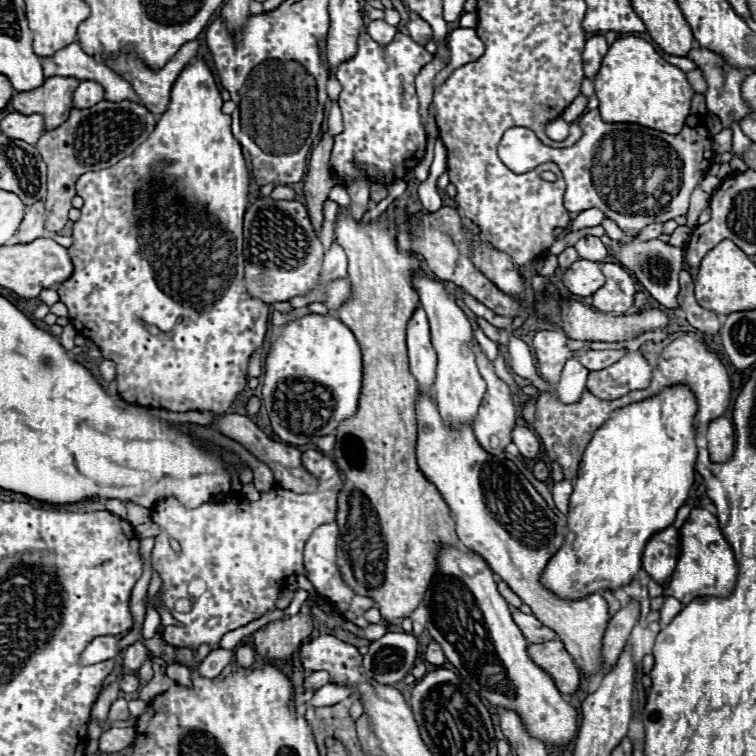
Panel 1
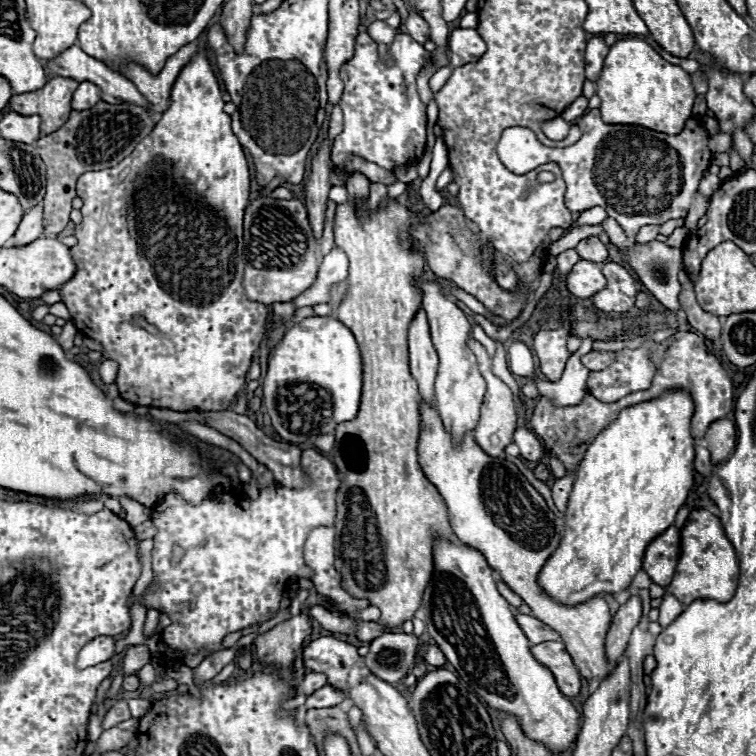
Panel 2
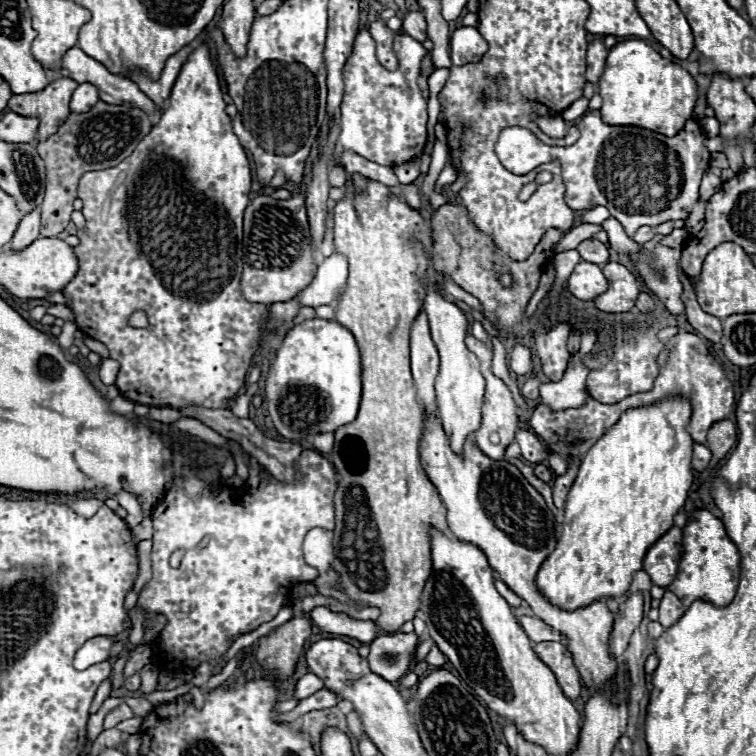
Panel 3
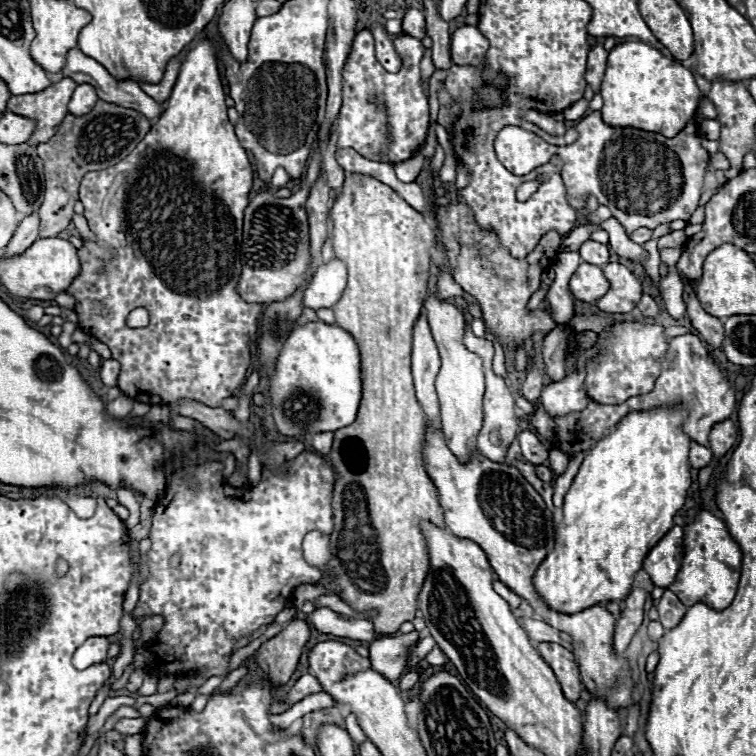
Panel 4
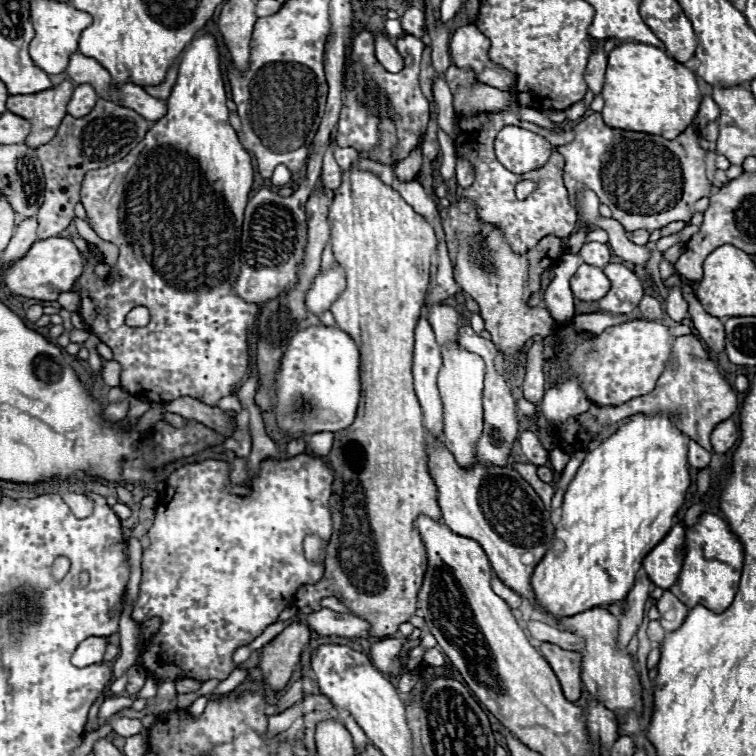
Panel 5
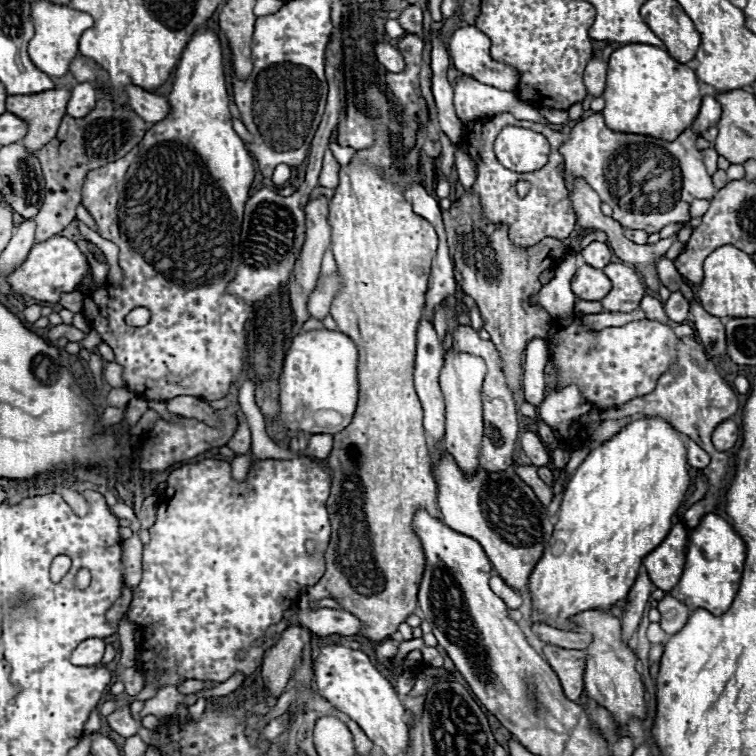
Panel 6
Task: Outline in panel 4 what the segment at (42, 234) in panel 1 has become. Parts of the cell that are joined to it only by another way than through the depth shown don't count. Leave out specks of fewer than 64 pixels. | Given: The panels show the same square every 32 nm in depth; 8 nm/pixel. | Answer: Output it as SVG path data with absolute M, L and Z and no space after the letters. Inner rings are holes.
M38 212L26 216L26 218L20 222L20 226L16 228L10 244L6 246L6 256L22 254L34 240L38 240L38 238L40 238L40 236L38 236L38 226L40 226L40 222L38 222Z

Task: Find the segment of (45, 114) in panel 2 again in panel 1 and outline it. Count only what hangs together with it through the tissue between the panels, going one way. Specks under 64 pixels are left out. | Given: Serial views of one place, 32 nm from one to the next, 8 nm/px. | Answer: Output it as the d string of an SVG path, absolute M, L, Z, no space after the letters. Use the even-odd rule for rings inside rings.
M46 78L42 86L26 92L18 92L12 98L12 106L20 114L42 114L44 130L54 130L66 122L72 110L72 94L78 88L80 80L76 78Z

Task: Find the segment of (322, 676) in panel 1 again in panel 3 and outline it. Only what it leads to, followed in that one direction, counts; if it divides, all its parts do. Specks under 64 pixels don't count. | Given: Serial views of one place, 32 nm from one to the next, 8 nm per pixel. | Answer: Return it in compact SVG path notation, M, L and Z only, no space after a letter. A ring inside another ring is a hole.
M308 672L306 676L302 676L302 678L298 680L298 684L296 684L296 688L294 688L292 698L306 698L306 696L310 696L310 694L318 692L322 686L324 686L322 678L320 678L320 676L316 676L316 674L310 674L310 672Z

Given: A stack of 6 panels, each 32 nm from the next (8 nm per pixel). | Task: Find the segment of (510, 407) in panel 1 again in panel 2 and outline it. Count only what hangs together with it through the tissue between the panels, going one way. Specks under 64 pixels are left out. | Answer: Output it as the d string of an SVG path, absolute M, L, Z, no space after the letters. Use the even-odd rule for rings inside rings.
M474 338L468 340L468 346L470 346L472 352L476 354L480 372L482 372L486 384L488 384L488 390L486 390L486 394L484 394L484 402L482 402L482 408L480 408L478 426L474 428L474 438L476 438L478 446L480 446L486 454L498 458L500 454L504 454L504 448L512 442L512 434L514 434L514 430L516 430L516 418L518 418L518 416L516 416L516 406L514 406L510 388L508 388L500 378L496 378L496 376L492 374L492 360L490 360L490 356L486 354L484 346L482 346L480 342L476 342Z

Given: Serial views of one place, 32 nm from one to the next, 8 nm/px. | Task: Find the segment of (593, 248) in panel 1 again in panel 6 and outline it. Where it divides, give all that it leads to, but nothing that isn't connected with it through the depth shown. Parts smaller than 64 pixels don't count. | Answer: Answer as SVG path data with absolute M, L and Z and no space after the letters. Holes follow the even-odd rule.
M592 242L592 244L588 244L586 248L582 248L580 254L582 254L584 262L590 264L590 266L594 266L594 268L604 268L612 260L612 250L604 242Z

